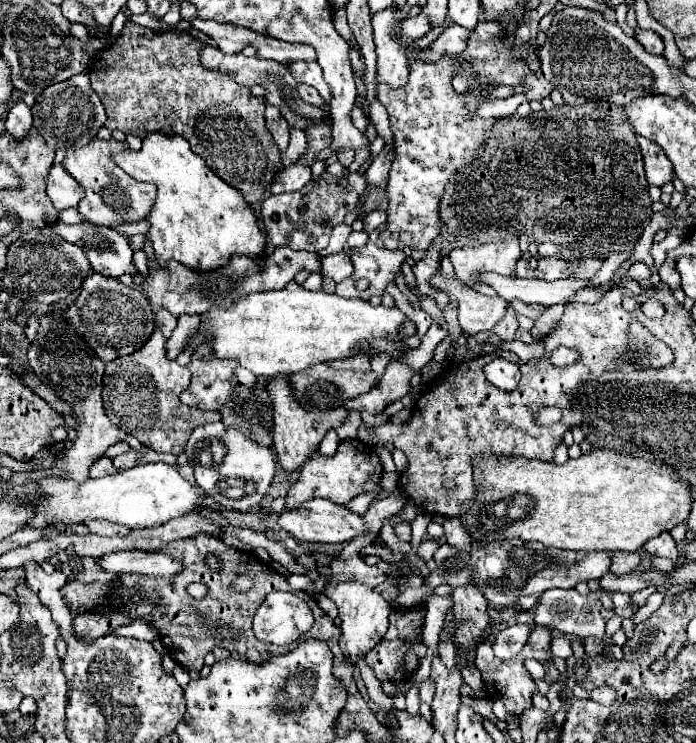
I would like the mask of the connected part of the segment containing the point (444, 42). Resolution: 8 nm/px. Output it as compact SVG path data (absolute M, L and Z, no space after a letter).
M450 25L442 31L442 35L438 35L438 39L434 43L430 43L426 49L406 49L408 61L426 61L426 63L434 63L438 59L442 59L444 55L460 55L460 51L464 51L466 47L466 39L468 39L468 29L460 27L460 25Z

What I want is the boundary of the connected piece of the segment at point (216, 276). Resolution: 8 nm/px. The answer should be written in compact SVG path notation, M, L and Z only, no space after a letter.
M276 247L270 255L264 257L264 265L266 267L260 269L258 263L252 261L250 257L234 255L226 267L202 273L202 271L192 271L176 261L170 261L168 267L160 267L158 261L148 261L148 273L144 275L142 291L154 307L164 307L176 317L180 317L182 313L200 315L200 313L208 311L210 307L230 307L240 297L246 297L248 293L254 293L254 291L282 289L304 267L310 269L310 273L316 273L316 271L320 271L320 257L316 253L308 253L308 251Z

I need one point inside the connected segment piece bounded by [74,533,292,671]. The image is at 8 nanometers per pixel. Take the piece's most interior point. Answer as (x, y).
(223, 618)

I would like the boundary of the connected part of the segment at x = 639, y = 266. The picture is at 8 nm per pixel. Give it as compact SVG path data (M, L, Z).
M634 263L634 265L628 269L626 277L632 277L632 279L636 279L636 281L648 279L648 277L650 277L650 267L648 267L646 263Z

